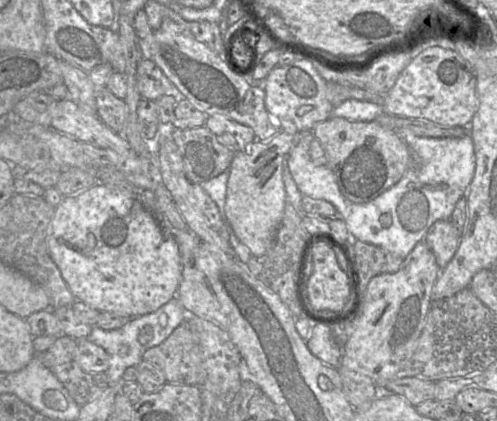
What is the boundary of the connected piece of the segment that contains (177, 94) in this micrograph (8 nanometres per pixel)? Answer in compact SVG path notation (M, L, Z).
M144 59L138 70L139 93L142 98L156 101L162 96L173 96L178 102L186 97L150 59Z

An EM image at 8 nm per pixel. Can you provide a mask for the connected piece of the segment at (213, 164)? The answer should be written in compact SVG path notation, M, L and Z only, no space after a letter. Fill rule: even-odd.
M205 126L172 129L171 136L183 159L187 177L203 183L228 171L234 152Z

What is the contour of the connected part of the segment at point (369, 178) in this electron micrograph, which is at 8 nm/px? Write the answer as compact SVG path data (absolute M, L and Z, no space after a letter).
M332 116L317 124L312 133L326 153L341 193L351 202L374 200L395 185L411 166L411 150L406 143L377 121L355 122Z

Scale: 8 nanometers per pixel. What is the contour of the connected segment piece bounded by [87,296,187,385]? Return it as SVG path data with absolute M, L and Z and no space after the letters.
M175 296L157 311L132 319L119 329L106 331L93 327L87 339L102 347L109 355L109 368L105 374L110 380L110 385L116 385L122 381L127 368L136 367L143 361L143 354L147 349L160 345L186 319L187 311Z

